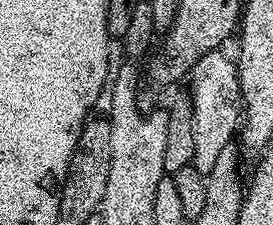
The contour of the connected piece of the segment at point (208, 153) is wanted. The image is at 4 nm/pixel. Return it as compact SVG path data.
M222 49L208 51L208 55L200 55L200 59L196 59L196 63L191 67L188 74L189 81L188 100L192 107L192 144L196 146L192 163L196 167L196 171L208 174L212 171L216 158L220 156L220 151L224 151L224 147L228 147L235 140L240 129L240 118L244 113L242 88L238 82L238 67L235 58L229 57L226 51Z

